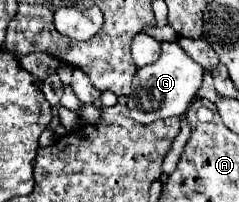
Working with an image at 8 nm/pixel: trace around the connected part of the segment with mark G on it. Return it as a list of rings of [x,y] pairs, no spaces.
[[[163,41],[161,57],[153,65],[141,67],[133,77],[133,87],[131,87],[133,91],[127,103],[131,119],[141,125],[147,125],[157,119],[167,119],[173,115],[181,117],[195,99],[195,93],[201,87],[201,77],[203,77],[203,67],[199,63],[195,63],[177,43]]]

